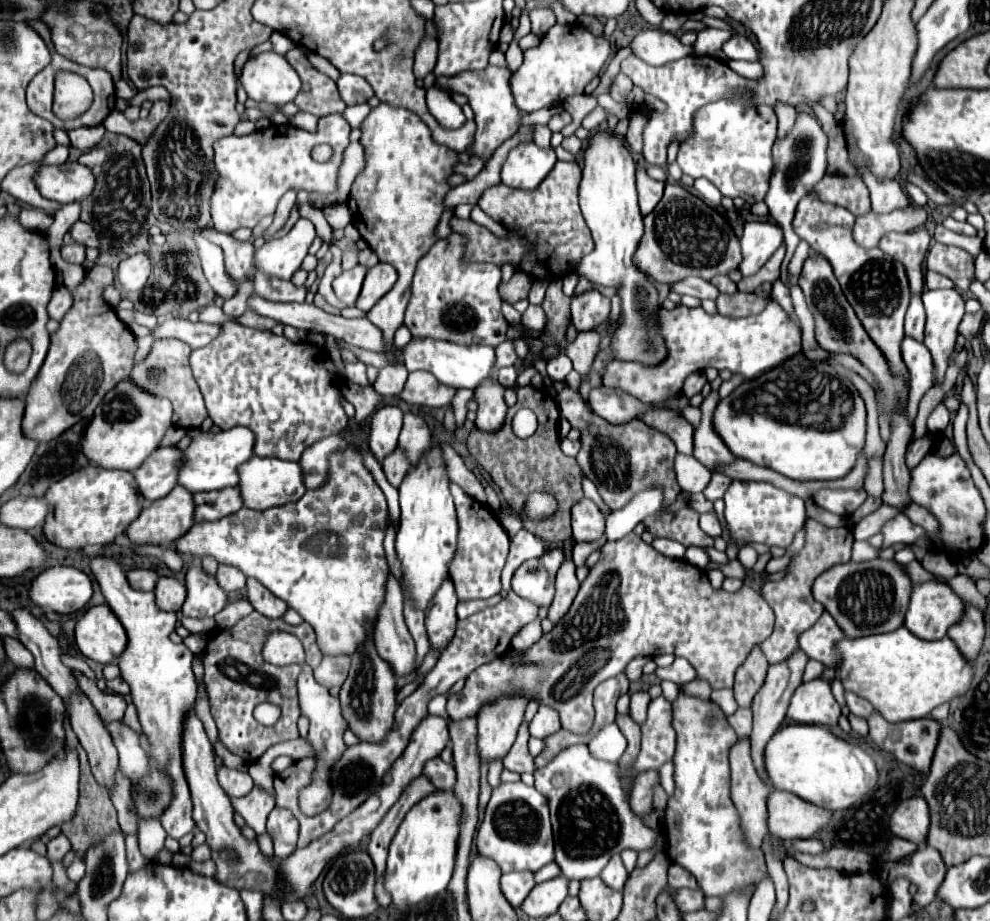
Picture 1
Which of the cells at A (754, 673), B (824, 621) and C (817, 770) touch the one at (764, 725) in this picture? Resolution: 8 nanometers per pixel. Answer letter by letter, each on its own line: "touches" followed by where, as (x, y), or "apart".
A: touches (760, 687)
B: touches (805, 653)
C: touches (764, 751)

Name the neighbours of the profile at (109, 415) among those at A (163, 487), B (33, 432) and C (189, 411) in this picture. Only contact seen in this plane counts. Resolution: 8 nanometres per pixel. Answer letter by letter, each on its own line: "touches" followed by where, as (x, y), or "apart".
A: touches (144, 459)
B: touches (105, 396)
C: touches (154, 396)

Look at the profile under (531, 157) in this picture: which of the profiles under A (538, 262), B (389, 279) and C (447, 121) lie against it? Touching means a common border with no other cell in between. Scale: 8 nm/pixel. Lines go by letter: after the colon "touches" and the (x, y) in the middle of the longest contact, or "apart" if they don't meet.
A: touches (529, 190)
B: apart
C: apart

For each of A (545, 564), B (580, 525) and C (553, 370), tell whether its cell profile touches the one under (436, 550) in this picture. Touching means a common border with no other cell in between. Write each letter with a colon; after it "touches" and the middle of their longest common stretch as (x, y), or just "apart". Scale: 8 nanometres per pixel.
A: apart
B: apart
C: apart

